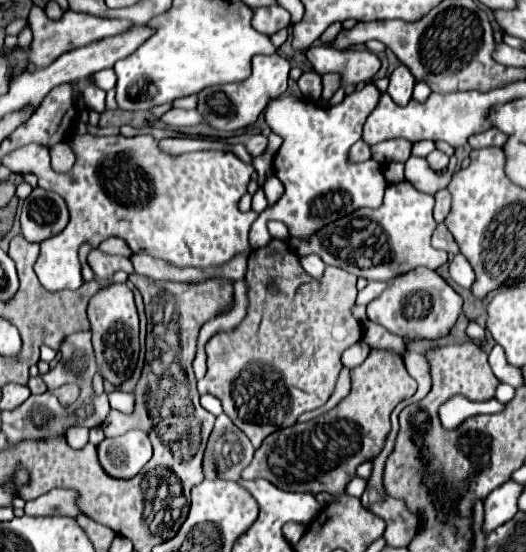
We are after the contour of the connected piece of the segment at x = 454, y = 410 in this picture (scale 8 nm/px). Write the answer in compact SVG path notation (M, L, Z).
M455 396L453 400L449 400L441 406L439 416L441 416L441 424L451 430L473 414L499 414L499 412L503 412L503 408L505 408L505 404L501 404L499 400L471 402L463 396Z

